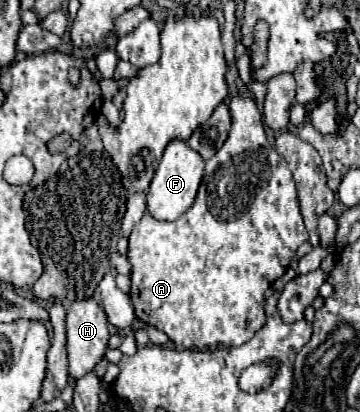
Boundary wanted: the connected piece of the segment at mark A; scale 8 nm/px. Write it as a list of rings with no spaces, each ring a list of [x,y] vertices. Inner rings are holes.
[[[238,92],[230,98],[228,110],[232,116],[232,130],[224,146],[206,162],[194,206],[174,222],[154,220],[146,212],[128,240],[126,256],[132,264],[130,298],[136,316],[162,330],[178,350],[208,350],[248,342],[266,324],[266,290],[286,272],[298,246],[308,240],[292,172],[268,142],[262,112],[254,102],[252,92]]]

